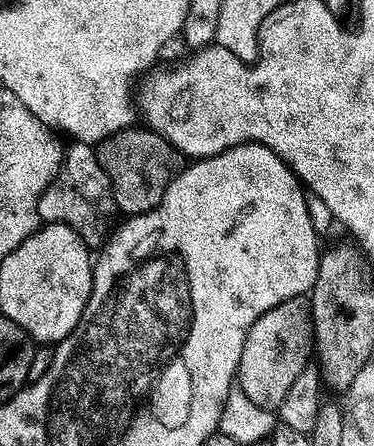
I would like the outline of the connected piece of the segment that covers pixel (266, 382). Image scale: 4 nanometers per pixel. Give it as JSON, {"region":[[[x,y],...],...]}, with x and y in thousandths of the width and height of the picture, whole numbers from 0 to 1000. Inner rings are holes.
{"region":[[[818,664],[773,668],[749,682],[738,682],[717,700],[706,700],[668,729],[658,744],[652,780],[636,800],[636,825],[631,832],[634,863],[647,870],[674,906],[701,917],[741,922],[754,899],[767,888],[781,861],[805,839],[821,836],[826,812],[834,812],[834,796],[842,791],[845,769],[840,765],[840,709],[829,697],[829,670]]]}

